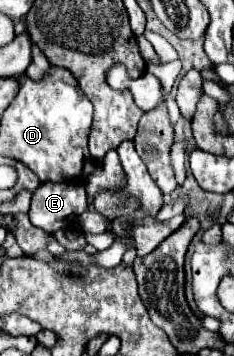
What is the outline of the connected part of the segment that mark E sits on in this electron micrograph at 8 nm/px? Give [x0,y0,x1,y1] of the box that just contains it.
[30,183,88,233]

